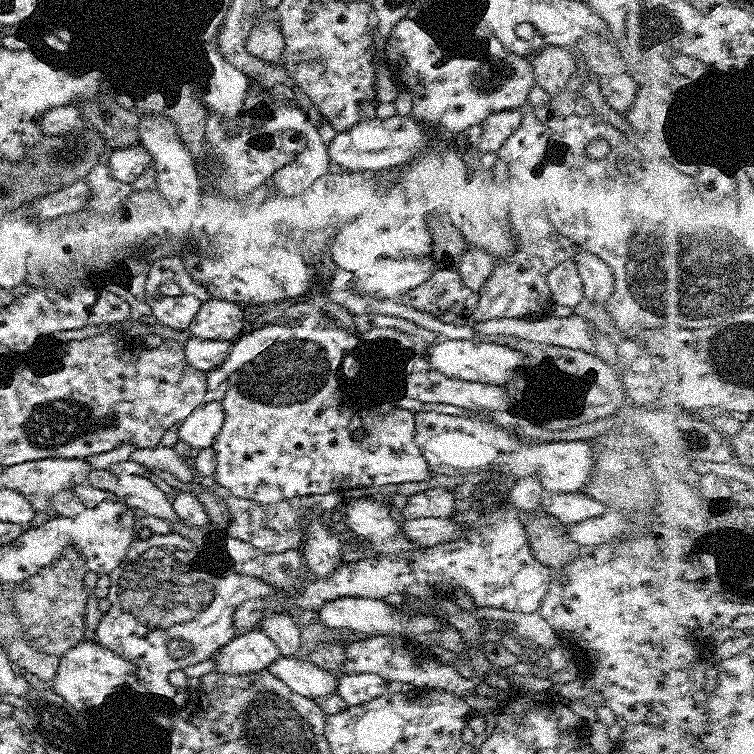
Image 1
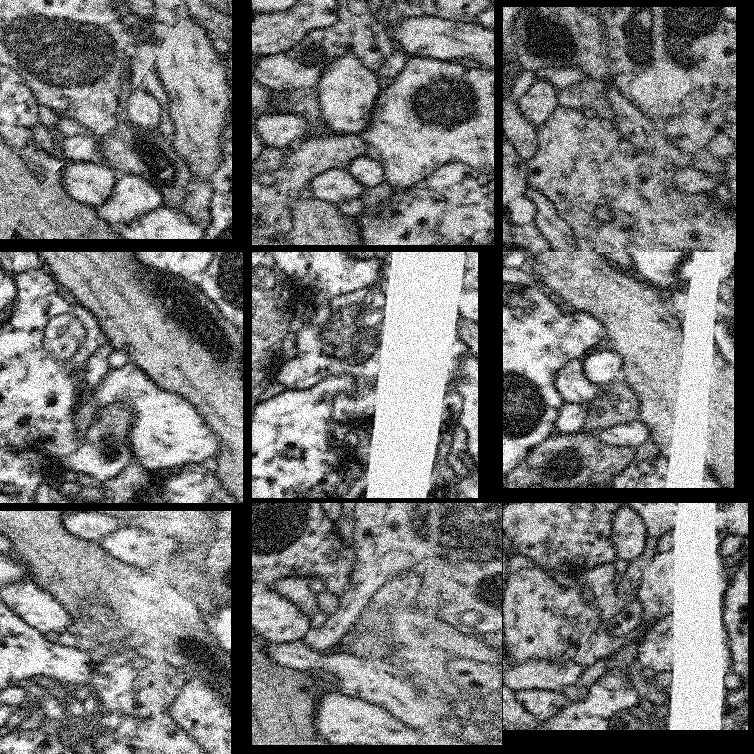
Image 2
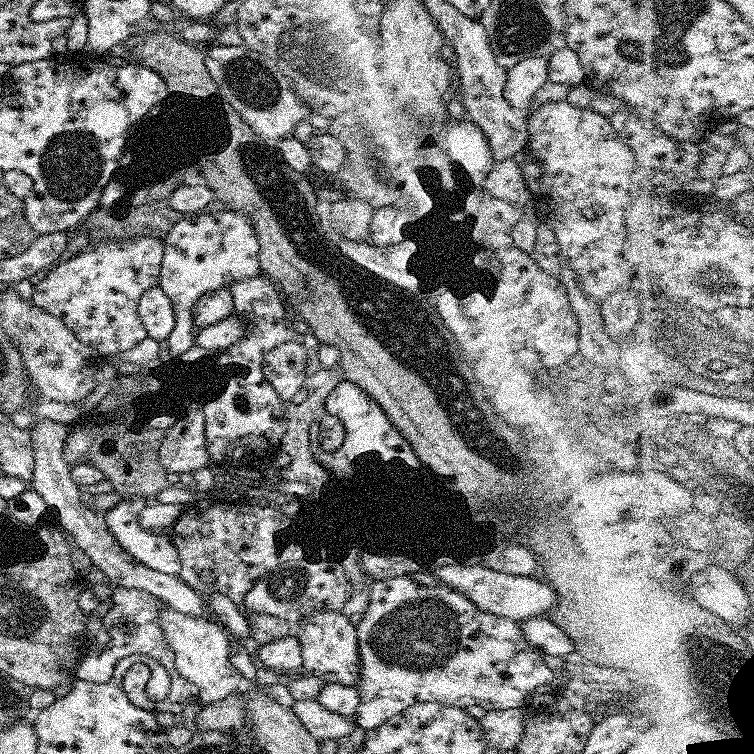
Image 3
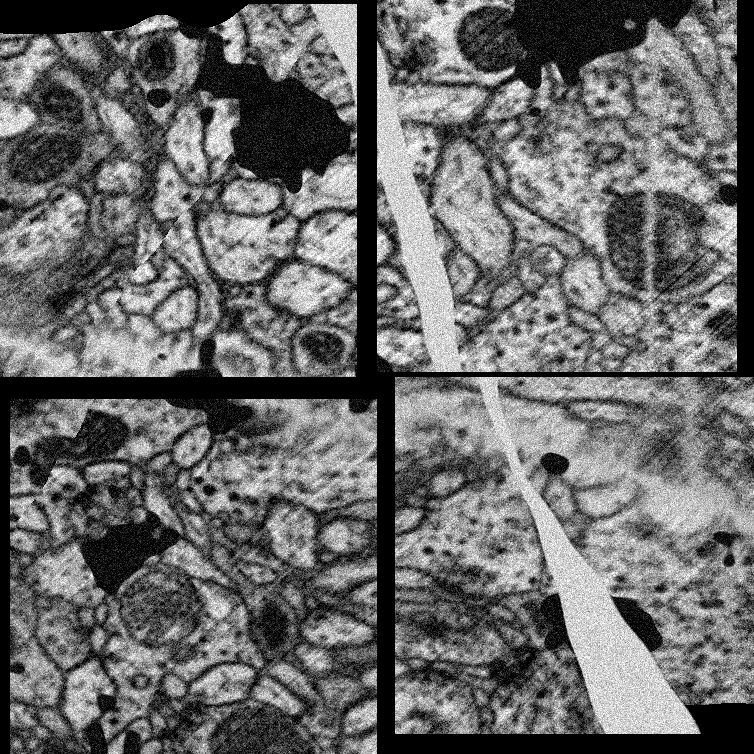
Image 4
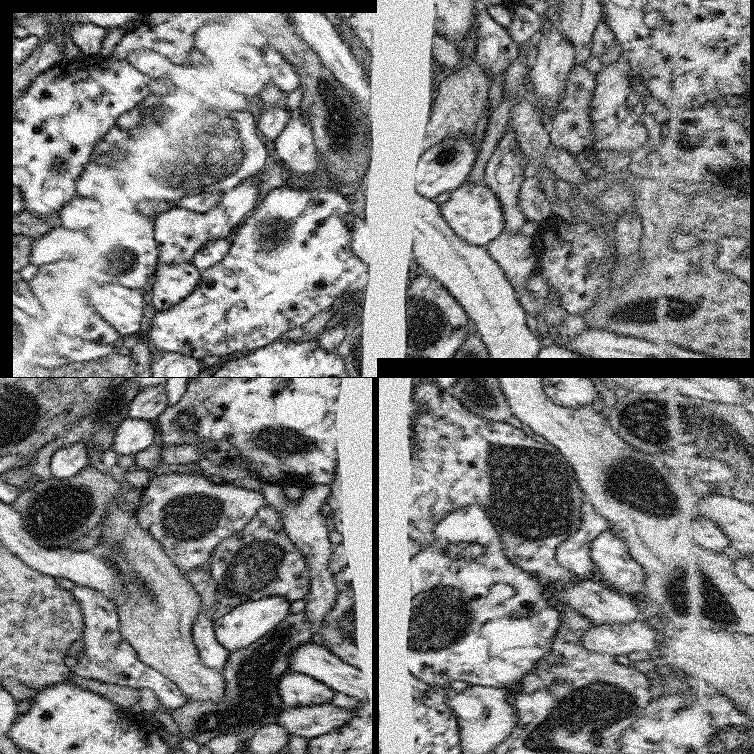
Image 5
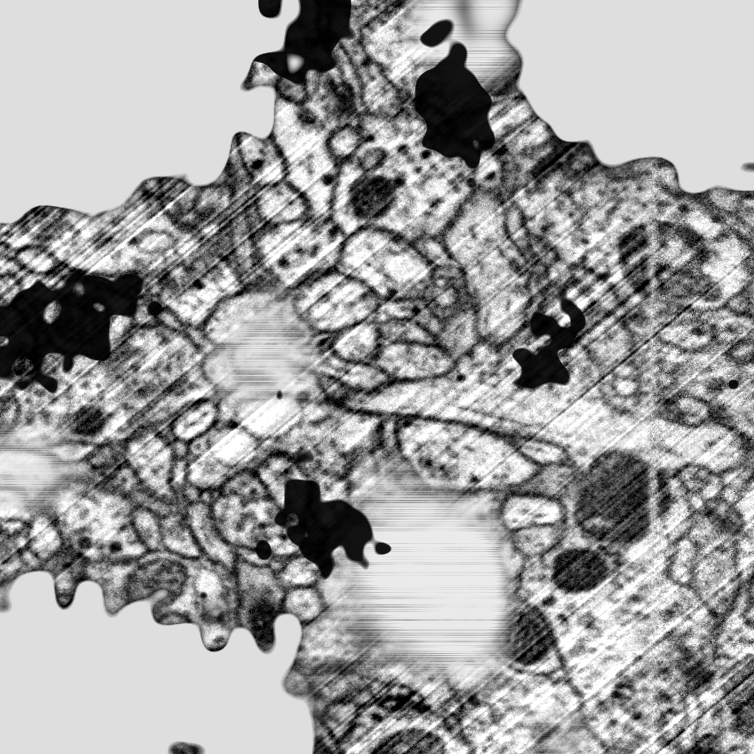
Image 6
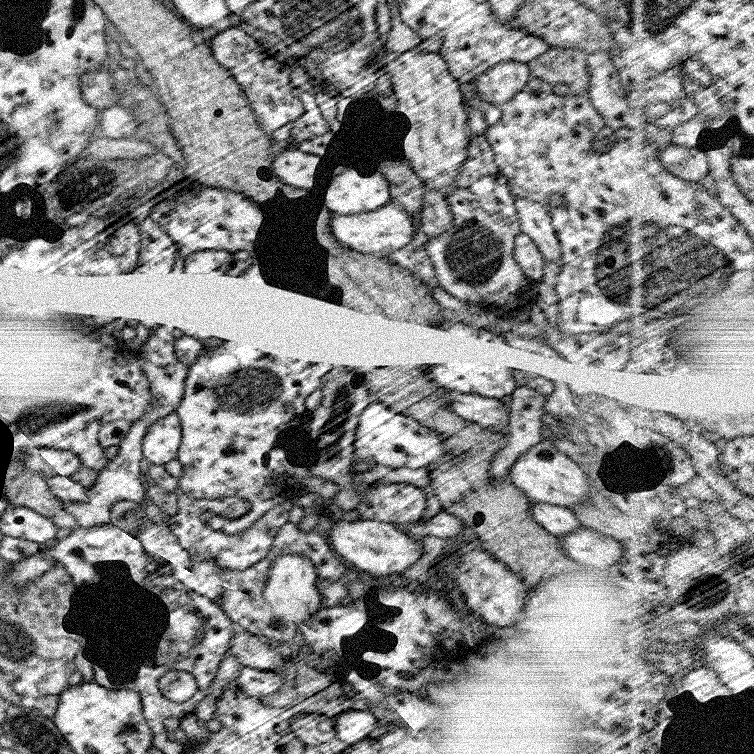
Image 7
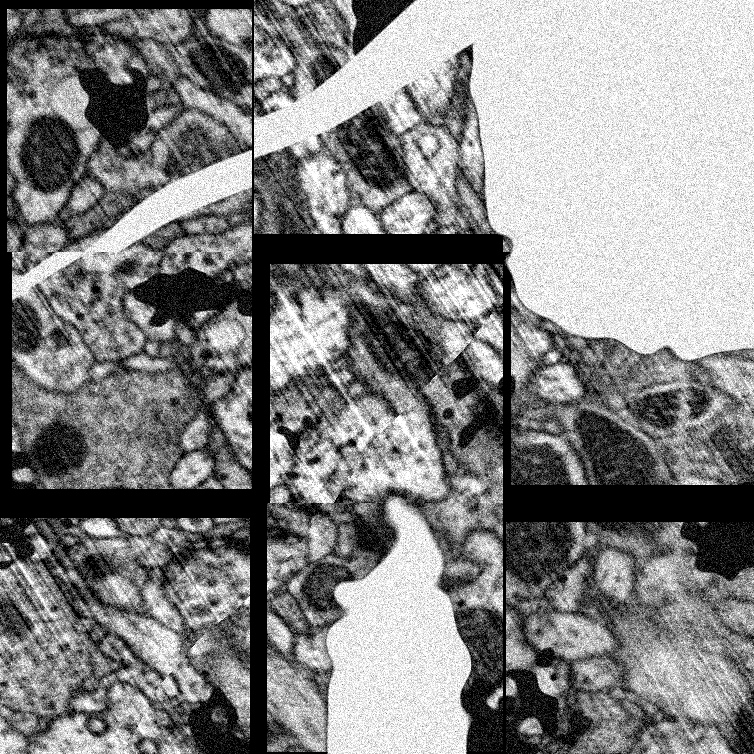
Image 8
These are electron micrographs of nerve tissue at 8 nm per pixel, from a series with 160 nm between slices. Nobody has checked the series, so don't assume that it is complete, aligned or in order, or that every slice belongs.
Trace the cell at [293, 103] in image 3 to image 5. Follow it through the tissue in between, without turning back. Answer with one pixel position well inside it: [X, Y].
[243, 70]

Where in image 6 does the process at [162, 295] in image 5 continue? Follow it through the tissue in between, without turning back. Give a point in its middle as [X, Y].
[232, 322]

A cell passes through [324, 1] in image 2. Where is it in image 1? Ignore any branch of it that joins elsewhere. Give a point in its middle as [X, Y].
[276, 528]

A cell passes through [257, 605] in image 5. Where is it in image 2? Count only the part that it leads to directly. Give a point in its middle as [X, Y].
[278, 131]

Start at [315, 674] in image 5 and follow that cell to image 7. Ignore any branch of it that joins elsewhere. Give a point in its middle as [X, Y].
[291, 590]

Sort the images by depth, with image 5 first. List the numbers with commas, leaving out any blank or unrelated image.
5, 8, 3, 2, 7, 1, 4, 6

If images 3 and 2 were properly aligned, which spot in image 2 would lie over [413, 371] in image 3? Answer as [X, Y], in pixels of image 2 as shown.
[181, 347]

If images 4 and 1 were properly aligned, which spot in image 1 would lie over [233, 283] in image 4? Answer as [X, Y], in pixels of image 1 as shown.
[274, 298]

